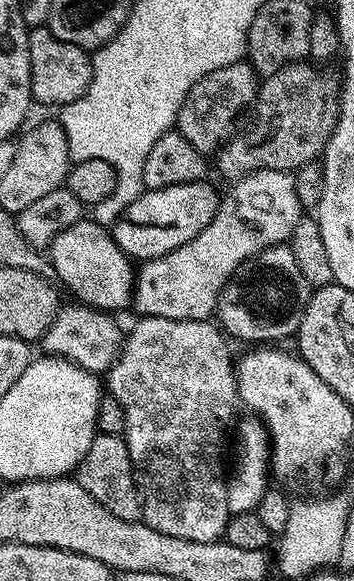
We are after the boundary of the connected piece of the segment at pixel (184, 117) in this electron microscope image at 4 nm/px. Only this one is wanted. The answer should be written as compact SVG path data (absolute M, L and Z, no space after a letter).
M241 60L234 64L226 64L226 68L218 68L194 88L182 100L182 108L176 117L175 129L179 130L194 148L205 156L215 155L220 147L236 137L249 125L250 119L256 108L256 96L258 93L258 75L252 63Z

